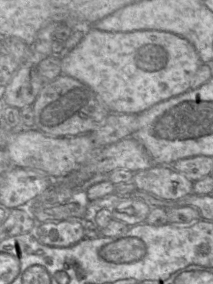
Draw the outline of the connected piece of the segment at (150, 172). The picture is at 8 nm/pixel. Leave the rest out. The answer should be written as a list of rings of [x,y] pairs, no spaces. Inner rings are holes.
[[[154,166],[134,173],[138,190],[164,200],[179,200],[193,193],[193,183],[172,166]]]

